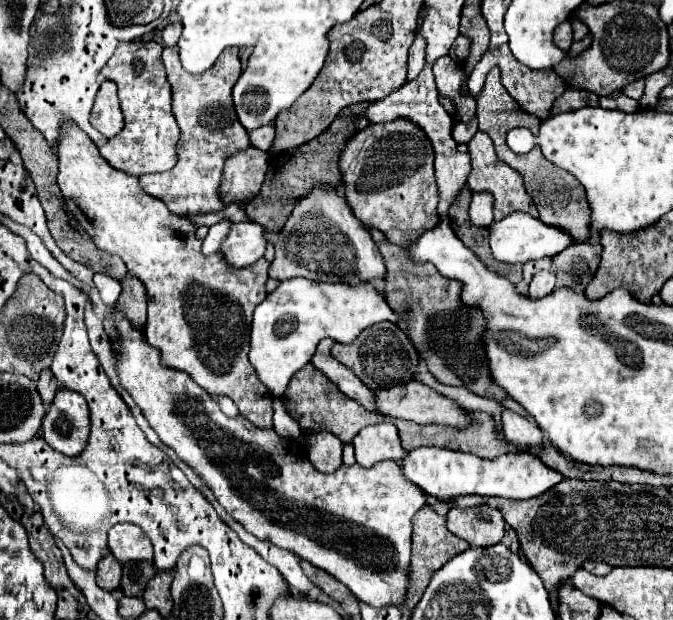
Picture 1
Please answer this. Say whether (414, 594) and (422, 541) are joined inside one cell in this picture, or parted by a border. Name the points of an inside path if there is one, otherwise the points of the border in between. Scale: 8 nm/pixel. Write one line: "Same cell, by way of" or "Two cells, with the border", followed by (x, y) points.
Same cell, by way of (417, 567)

